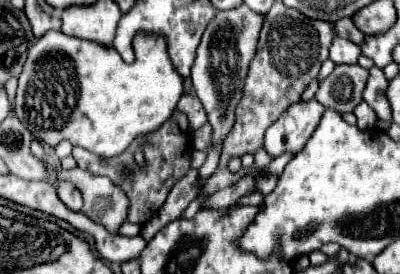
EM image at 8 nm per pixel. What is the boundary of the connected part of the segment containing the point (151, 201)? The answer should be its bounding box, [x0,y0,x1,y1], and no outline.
[72,110,192,226]

